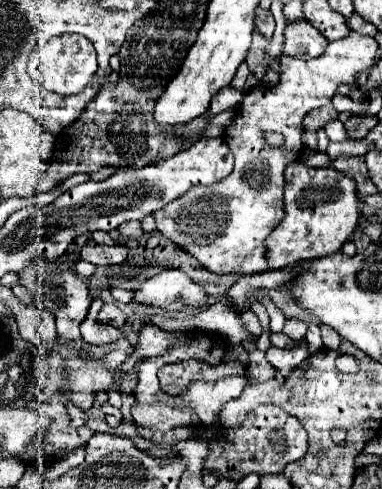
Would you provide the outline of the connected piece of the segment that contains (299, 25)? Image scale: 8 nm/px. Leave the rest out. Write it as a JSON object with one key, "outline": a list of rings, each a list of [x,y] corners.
{"outline":[[[288,21],[284,29],[284,55],[298,57],[298,59],[314,59],[320,57],[326,49],[328,41],[324,35],[312,27],[308,21]]]}

